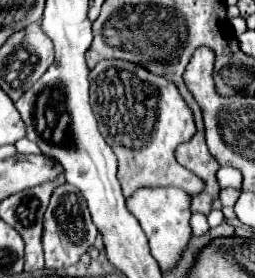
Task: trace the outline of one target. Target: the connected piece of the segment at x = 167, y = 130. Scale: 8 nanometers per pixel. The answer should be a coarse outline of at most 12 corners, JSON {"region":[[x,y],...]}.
{"region":[[135,63],[89,75],[91,107],[137,187],[205,183],[175,161],[195,135],[171,81]]}

